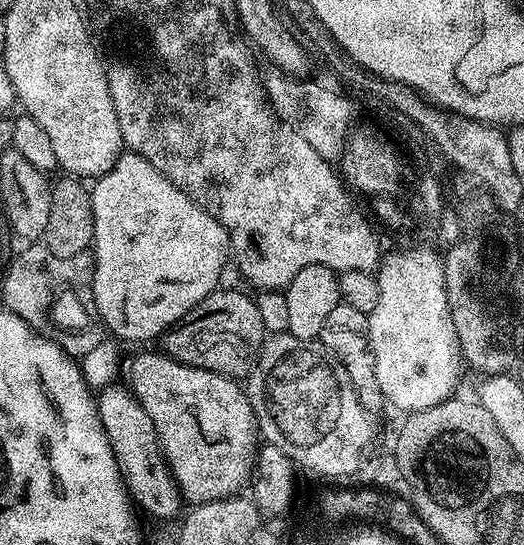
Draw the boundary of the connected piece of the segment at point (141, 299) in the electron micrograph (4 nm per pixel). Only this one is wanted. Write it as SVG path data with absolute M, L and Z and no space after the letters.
M129 151L90 189L94 216L94 306L103 326L115 338L126 341L150 341L161 338L192 307L199 305L219 288L220 267L228 259L230 236L208 211L184 195L148 159Z

